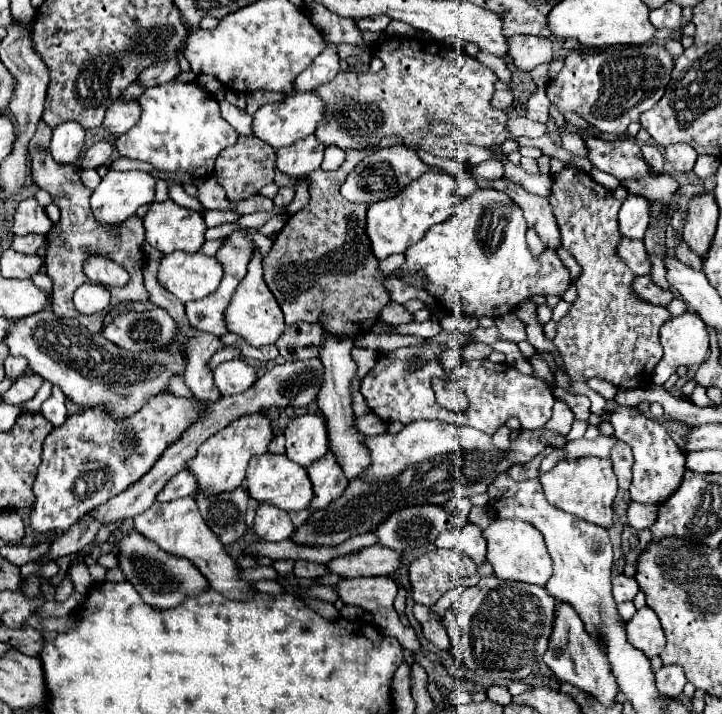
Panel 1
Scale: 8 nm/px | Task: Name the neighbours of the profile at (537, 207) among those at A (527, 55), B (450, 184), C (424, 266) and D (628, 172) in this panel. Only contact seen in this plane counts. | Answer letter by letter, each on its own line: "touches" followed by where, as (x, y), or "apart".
A: apart
B: apart
C: touches (513, 201)
D: apart

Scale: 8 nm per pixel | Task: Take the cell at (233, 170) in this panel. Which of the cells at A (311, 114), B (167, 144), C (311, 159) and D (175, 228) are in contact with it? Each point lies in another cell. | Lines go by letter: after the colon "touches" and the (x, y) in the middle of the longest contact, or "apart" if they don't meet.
A: touches (265, 143)
B: touches (220, 154)
C: touches (275, 159)
D: apart

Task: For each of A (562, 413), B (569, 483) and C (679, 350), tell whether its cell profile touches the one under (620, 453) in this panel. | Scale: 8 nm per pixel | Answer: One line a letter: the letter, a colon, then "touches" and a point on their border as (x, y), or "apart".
A: apart
B: touches (614, 472)
C: apart

